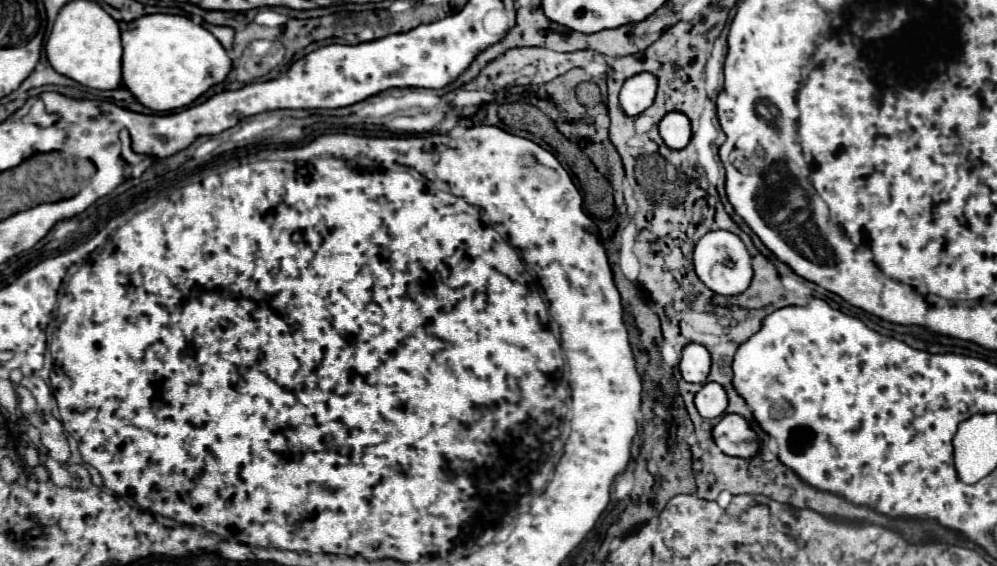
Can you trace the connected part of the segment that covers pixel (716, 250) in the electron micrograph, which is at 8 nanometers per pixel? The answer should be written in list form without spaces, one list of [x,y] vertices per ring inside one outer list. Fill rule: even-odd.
[[[709,231],[705,233],[693,251],[693,265],[697,277],[719,295],[739,295],[743,293],[753,277],[751,271],[751,255],[745,247],[745,243],[731,231]]]

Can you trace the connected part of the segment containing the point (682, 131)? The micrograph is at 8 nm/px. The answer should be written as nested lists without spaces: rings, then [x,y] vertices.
[[[667,113],[659,123],[659,133],[669,149],[683,149],[691,139],[691,123],[683,113]]]

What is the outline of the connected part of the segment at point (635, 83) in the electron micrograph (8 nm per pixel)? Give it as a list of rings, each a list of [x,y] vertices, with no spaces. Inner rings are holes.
[[[639,73],[625,81],[621,93],[619,93],[619,105],[625,115],[635,117],[643,113],[655,99],[657,81],[651,77],[651,73]]]

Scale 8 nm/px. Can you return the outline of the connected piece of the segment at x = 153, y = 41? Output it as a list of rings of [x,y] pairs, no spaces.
[[[145,15],[131,23],[121,23],[123,41],[123,85],[151,111],[165,113],[191,105],[211,85],[221,83],[231,71],[231,59],[223,45],[201,25],[179,15]]]

